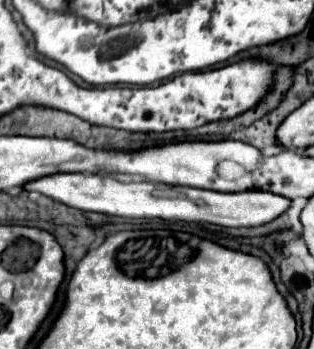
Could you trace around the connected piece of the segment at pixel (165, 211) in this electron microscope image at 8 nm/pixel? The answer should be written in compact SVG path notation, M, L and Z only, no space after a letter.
M55 174L25 184L25 190L39 192L67 206L85 212L103 212L109 216L123 218L161 218L161 220L183 220L183 222L207 222L217 226L263 226L283 214L291 200L273 192L249 190L249 192L213 192L187 186L171 186L159 182L129 182L123 184L111 176L99 174Z

